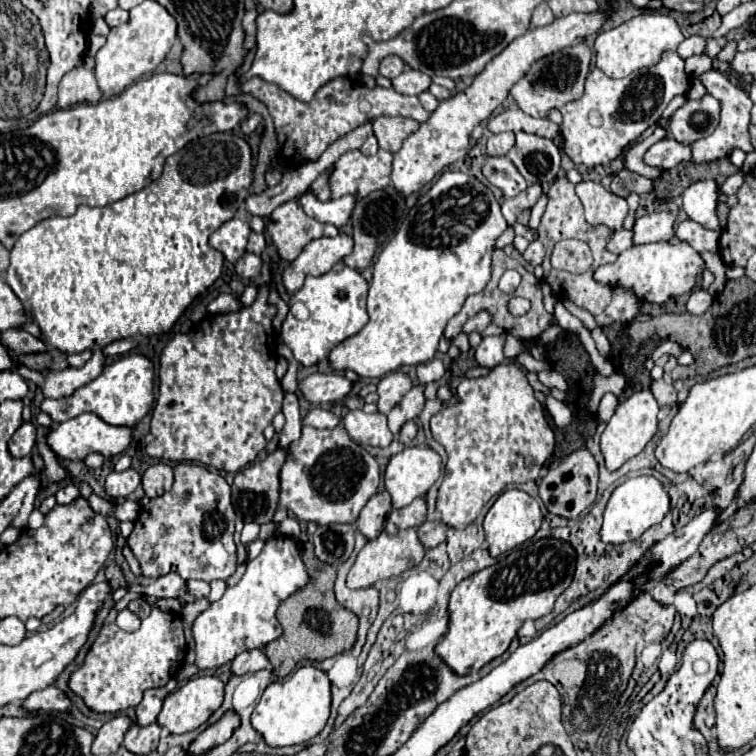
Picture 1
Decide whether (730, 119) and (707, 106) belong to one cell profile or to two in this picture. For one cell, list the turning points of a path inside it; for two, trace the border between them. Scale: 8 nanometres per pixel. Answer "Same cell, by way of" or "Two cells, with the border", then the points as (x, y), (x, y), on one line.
Two cells, with the border (691, 144), (699, 141), (699, 139), (709, 137), (720, 123), (720, 101), (712, 95), (706, 94)

